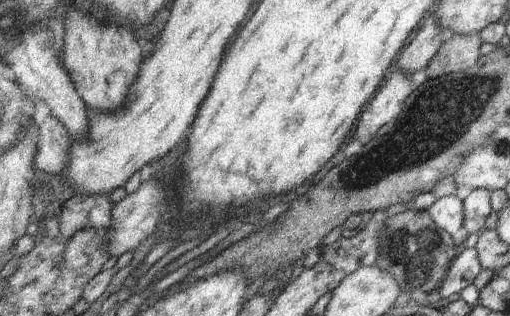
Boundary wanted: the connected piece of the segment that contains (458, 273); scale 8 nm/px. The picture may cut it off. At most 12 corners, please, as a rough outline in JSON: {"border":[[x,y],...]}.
{"border":[[465,248],[442,279],[442,298],[461,293],[483,267],[478,249]]}

